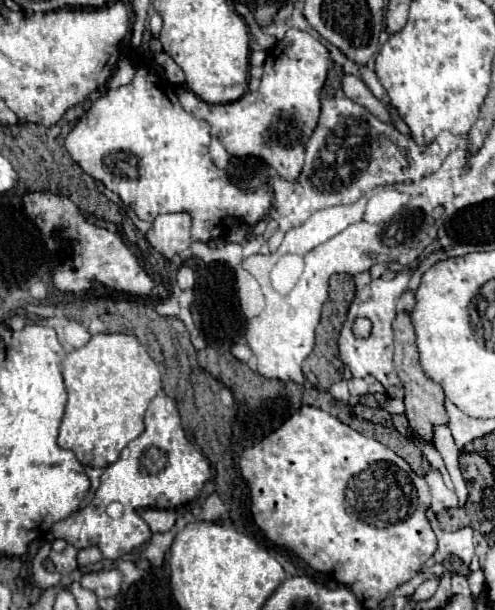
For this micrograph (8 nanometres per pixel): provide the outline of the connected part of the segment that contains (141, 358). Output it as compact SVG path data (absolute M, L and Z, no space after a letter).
M95 334L85 346L69 352L61 364L65 388L69 394L63 422L59 426L59 446L73 450L83 466L103 468L113 464L121 450L143 434L143 416L149 402L161 390L161 372L149 358L145 346L133 334Z

